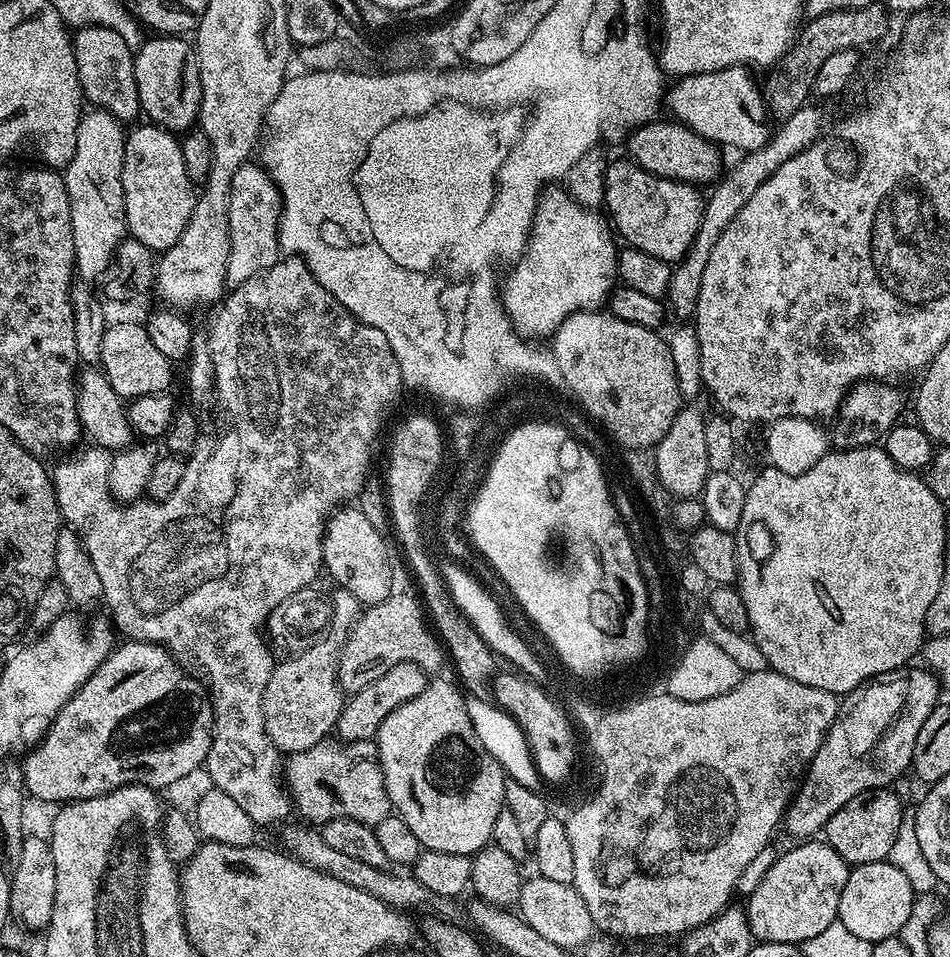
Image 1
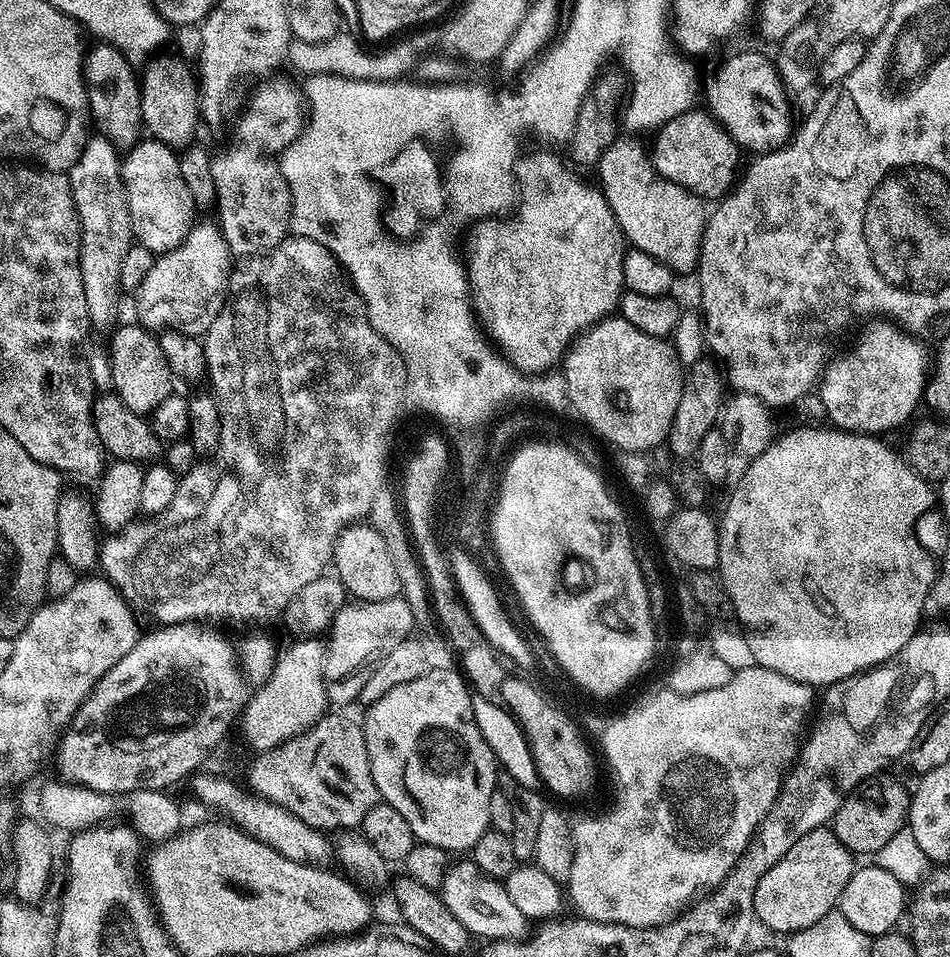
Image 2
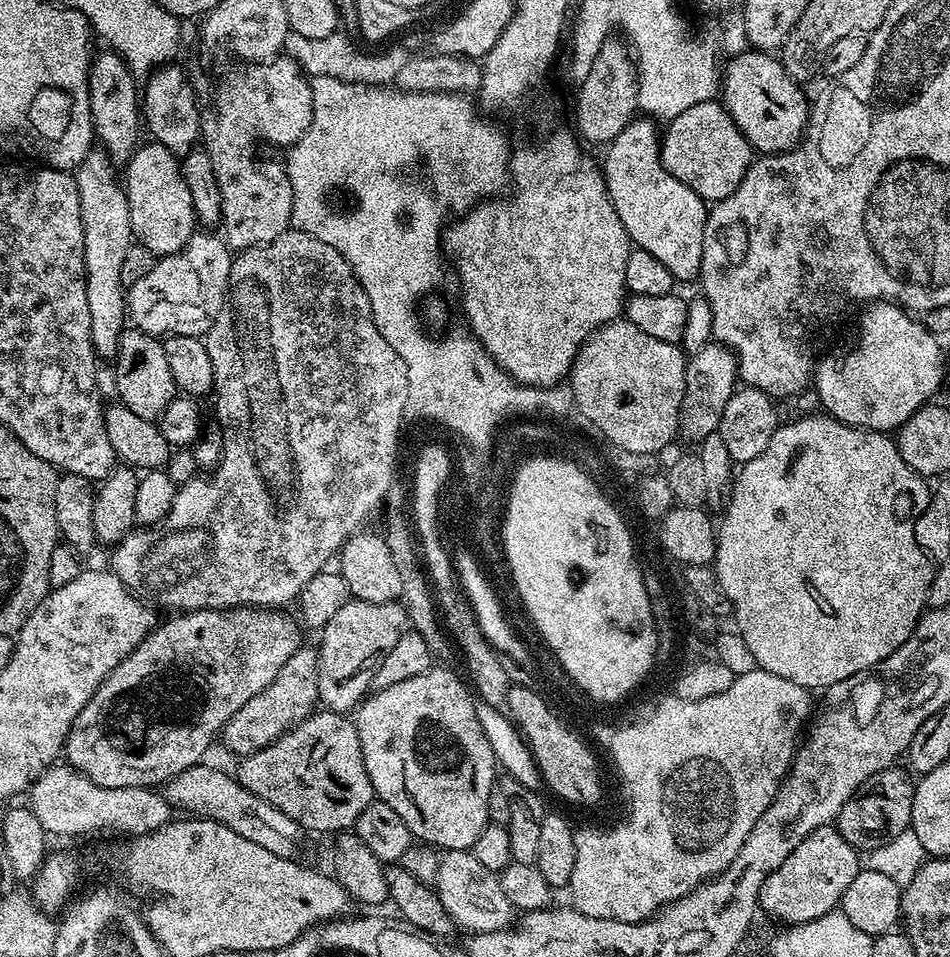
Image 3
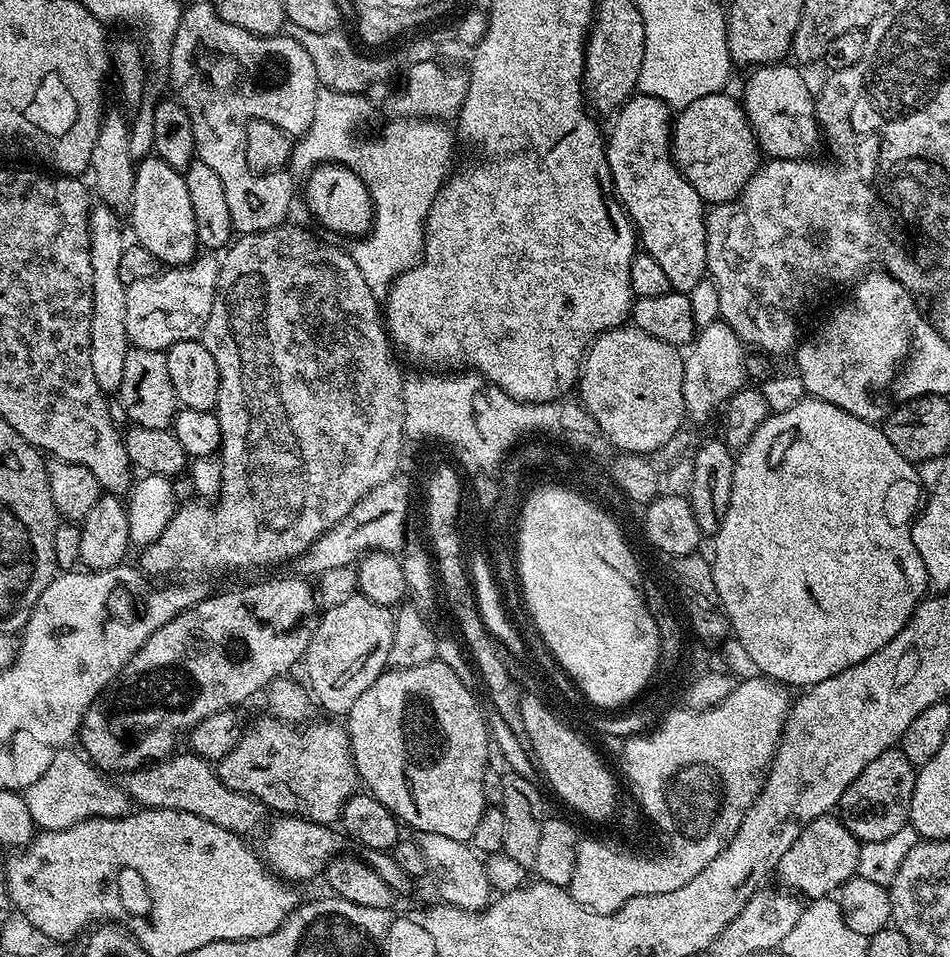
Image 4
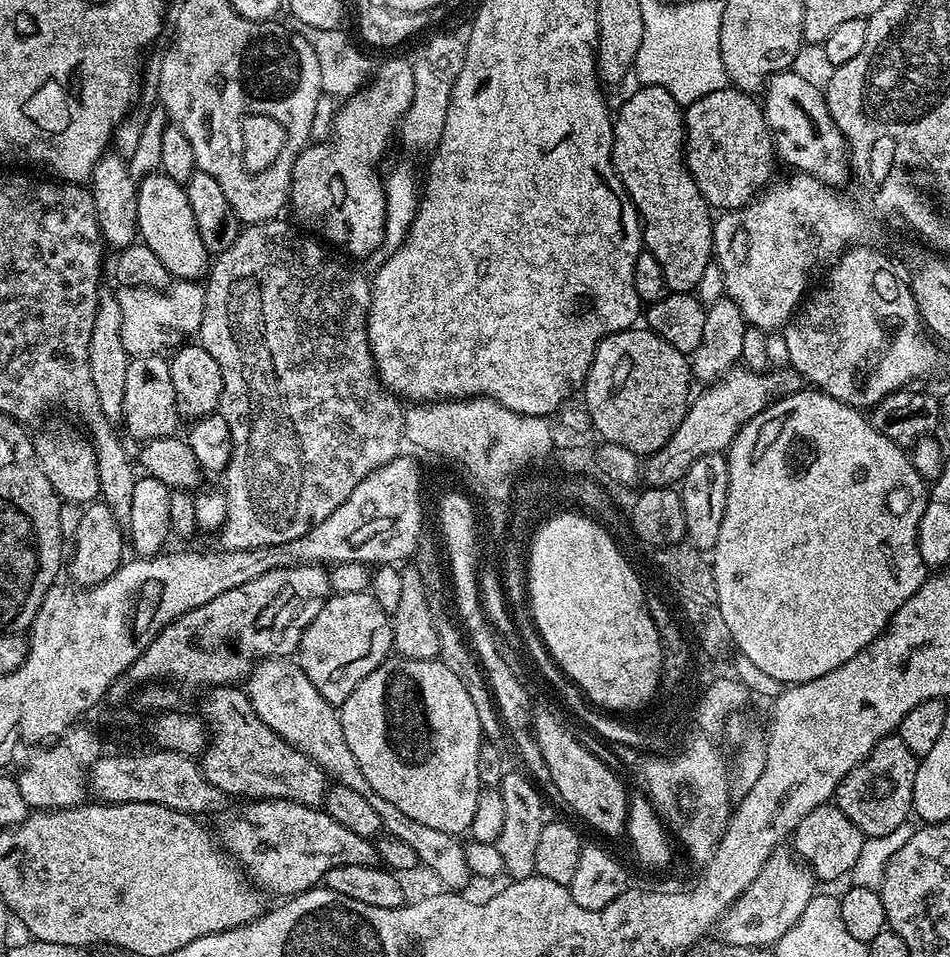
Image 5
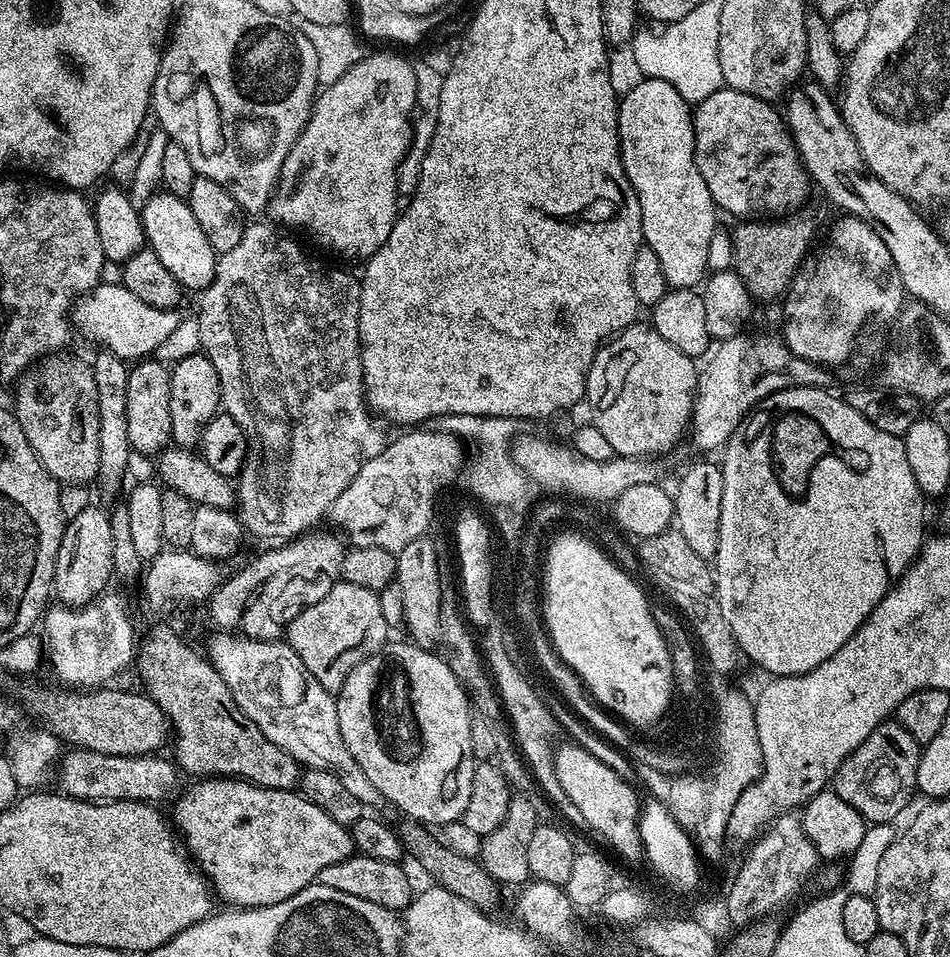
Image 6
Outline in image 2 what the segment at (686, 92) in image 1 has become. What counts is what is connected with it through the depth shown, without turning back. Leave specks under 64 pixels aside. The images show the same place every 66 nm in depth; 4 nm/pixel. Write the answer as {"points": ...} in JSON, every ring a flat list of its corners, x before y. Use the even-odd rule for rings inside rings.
{"points":[[736,52,712,77,708,85,703,85,702,100,705,100,707,111,710,115,732,135,732,141,739,144,745,153,775,152,777,148,784,147,794,132,792,124,792,112,788,109,789,93,786,91,780,76,776,71,776,65,771,55,763,56,760,52]]}

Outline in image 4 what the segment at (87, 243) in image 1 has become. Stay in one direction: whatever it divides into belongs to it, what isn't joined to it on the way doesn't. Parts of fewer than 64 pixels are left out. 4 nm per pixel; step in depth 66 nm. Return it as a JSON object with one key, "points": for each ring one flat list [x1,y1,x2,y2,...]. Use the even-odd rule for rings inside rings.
{"points":[[103,202,97,203,88,213,90,267,94,270,94,314,90,318,90,363,98,386,106,394,115,393,119,389,122,382,122,369,130,347,126,334,126,285,122,282,122,274,118,274,118,266,122,266,126,239,124,240,124,232,120,229,120,220,116,216,119,215]]}

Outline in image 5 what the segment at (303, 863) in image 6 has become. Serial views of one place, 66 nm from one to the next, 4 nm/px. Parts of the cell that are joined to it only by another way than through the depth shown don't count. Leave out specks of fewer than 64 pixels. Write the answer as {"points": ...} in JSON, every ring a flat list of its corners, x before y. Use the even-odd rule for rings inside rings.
{"points":[[254,800,244,802,237,812,232,812,220,824,220,836,218,832,218,840,225,852,236,861,237,865,246,873,247,879,251,881,257,889,263,890,265,893,273,892,274,895,280,896,276,898,291,898,297,896,299,892,309,892,311,888,317,887,323,881,325,874,330,870,334,870,334,866,374,866,381,867,380,855,376,850,376,845,367,836,359,836,354,834,354,830,346,830,346,826,338,826,338,822,334,822,334,818,330,818,328,813,316,806,307,804,295,804,289,800]]}

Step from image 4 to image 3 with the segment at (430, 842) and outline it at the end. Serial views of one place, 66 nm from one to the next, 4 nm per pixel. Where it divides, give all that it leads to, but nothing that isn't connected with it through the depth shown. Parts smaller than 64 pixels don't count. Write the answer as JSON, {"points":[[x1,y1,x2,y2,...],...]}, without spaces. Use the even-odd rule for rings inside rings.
{"points":[[449,848,441,855,434,887,453,925,461,924,468,934,503,932,513,923,514,907,506,894,502,894,499,875,486,870,470,850]]}

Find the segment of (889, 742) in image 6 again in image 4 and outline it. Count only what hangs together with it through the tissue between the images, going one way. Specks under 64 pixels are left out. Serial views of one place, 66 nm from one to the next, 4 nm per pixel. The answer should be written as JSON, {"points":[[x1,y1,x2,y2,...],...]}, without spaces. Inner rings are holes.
{"points":[[889,750,878,754,878,758,874,758,874,762,870,762,870,766,866,766,866,770,862,770,862,774,858,774,858,778,850,782,850,786,846,786,838,805,838,815,840,821,848,827,850,834,854,834,856,840,882,842,882,838,890,838,890,834,902,830,902,826,909,823,908,811,914,794,916,773,917,769,907,760,903,752]]}

